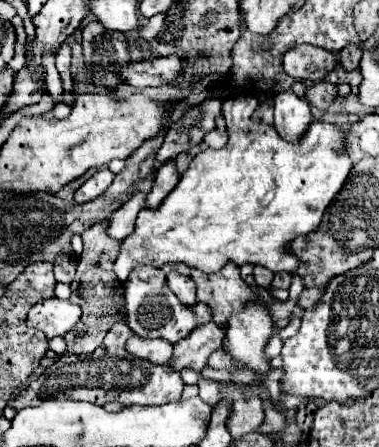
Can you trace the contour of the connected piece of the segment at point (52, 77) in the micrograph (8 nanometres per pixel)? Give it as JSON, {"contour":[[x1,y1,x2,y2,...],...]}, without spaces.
{"contour":[[50,53,44,57,44,67,46,67,46,89,48,93,54,97,54,105,58,103,58,95,62,95,62,81,60,81,60,75,54,67,54,59,50,59]]}

